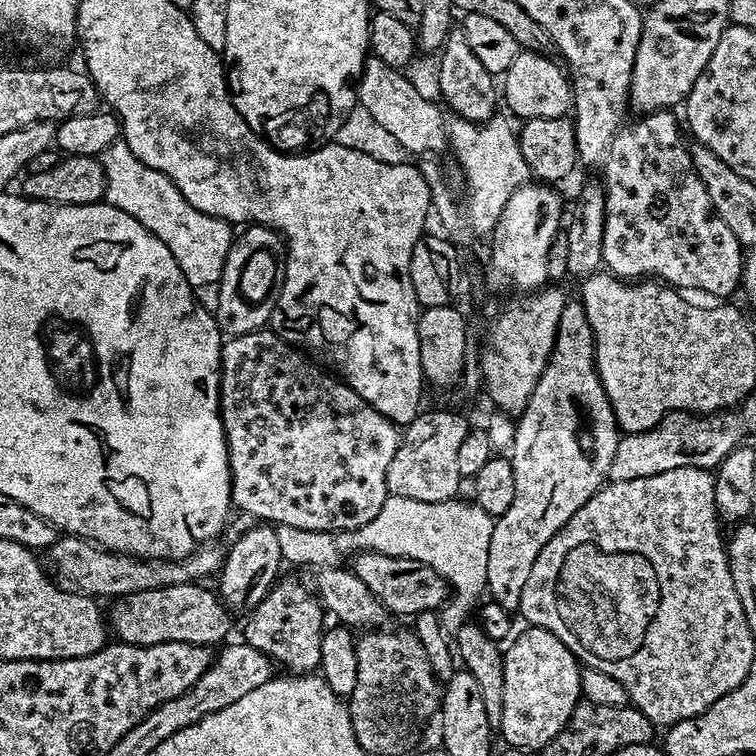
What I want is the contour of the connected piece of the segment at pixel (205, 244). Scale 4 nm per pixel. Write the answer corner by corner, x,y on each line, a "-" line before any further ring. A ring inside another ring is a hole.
118,139
102,153
100,165
106,174
106,190
104,200
118,210
130,214
158,242
166,245
166,250
174,254
182,274
186,274
186,282
194,290
219,285
222,270
226,266
226,254
230,254
230,246
234,239
233,225
222,218
214,218
186,202
166,174
146,166
138,158
134,158
134,150
124,144
123,139

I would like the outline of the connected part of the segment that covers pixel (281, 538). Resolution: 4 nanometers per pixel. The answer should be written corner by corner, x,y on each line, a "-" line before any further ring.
388,495
382,510
366,526
356,528
353,532
319,532
318,530
302,530
295,526
282,525
276,528
278,542
282,549
282,558
289,565
312,564
316,568
335,568
340,560
351,557
357,552
381,552
391,556
405,556
414,558
442,574
442,578
448,584
449,595
443,608
439,609
440,624
448,631
455,634
469,619
468,607
485,595
488,583
486,582
486,562
490,559
490,534
494,534
494,518
486,514
476,503
467,499
453,498
442,502
414,502
414,498
402,498
401,496

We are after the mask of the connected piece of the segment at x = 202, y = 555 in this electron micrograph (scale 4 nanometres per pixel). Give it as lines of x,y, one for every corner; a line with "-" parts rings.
62,534
46,550
46,560
48,556
51,571
69,589
93,598
123,598
142,590
207,581
207,576
215,577
219,573
224,564
224,554
225,549
219,548
216,542
204,542
181,560
145,560
138,556
127,556
125,552
111,552
109,548
81,536

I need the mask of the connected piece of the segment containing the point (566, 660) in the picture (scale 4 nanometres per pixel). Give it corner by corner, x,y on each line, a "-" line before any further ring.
531,626
525,629
520,637
517,635
507,645
509,648
504,652
506,690
502,694
502,722
498,732
504,735
503,743
507,747
539,750
563,730
570,714
581,703
582,665
558,637
550,634
550,630

